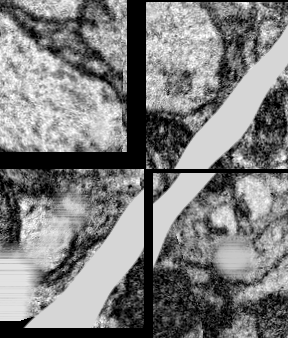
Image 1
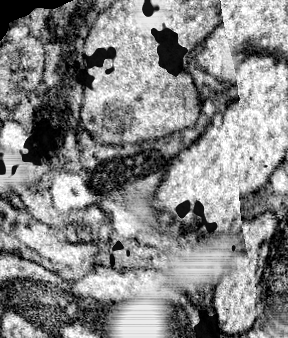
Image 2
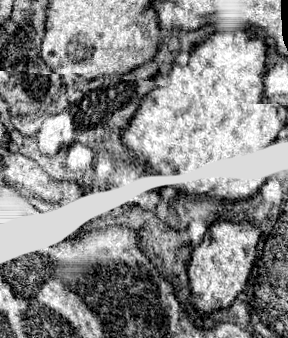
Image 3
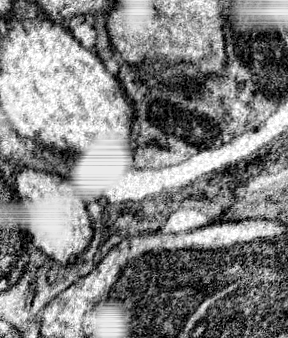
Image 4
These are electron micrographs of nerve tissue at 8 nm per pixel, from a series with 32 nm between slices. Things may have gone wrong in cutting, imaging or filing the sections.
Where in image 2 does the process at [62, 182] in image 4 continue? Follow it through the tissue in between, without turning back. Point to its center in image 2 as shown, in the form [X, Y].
[236, 304]

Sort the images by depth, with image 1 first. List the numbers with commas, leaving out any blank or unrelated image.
1, 3, 2, 4

